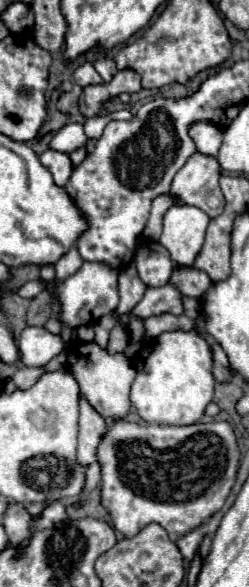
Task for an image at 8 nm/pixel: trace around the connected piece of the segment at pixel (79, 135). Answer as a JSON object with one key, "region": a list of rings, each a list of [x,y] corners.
{"region":[[[66,124],[50,142],[50,148],[58,150],[58,152],[72,152],[76,148],[80,148],[86,142],[82,124]]]}

